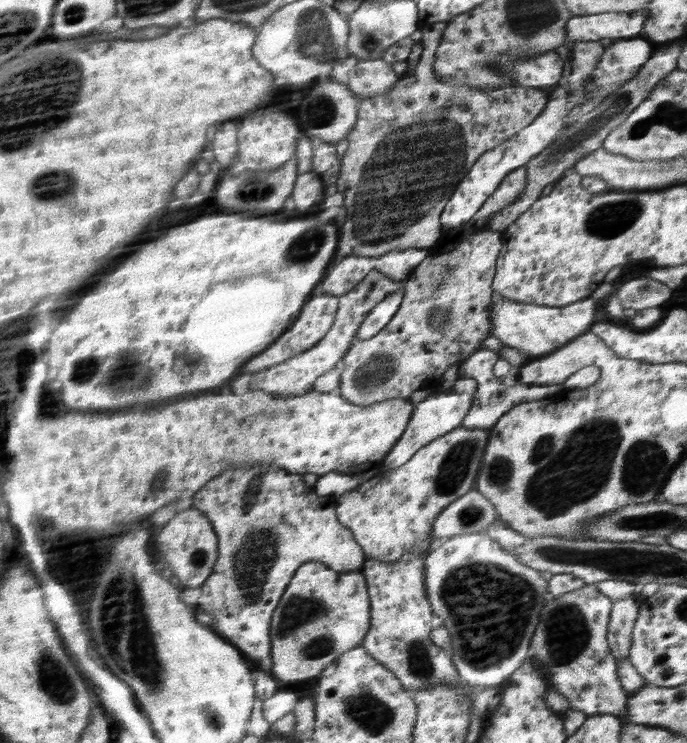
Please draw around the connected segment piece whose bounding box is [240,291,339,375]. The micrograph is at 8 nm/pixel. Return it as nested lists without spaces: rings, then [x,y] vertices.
[[[315,291],[311,300],[303,306],[303,310],[299,314],[298,320],[295,321],[295,324],[292,325],[278,341],[275,341],[274,344],[270,345],[263,353],[260,353],[258,358],[252,358],[252,360],[248,362],[248,366],[242,368],[240,372],[244,374],[250,372],[250,375],[263,373],[264,369],[291,360],[292,357],[312,348],[318,341],[322,340],[324,335],[330,330],[330,327],[335,321],[335,314],[338,310],[338,306],[338,297],[330,296],[330,294],[319,294]]]

